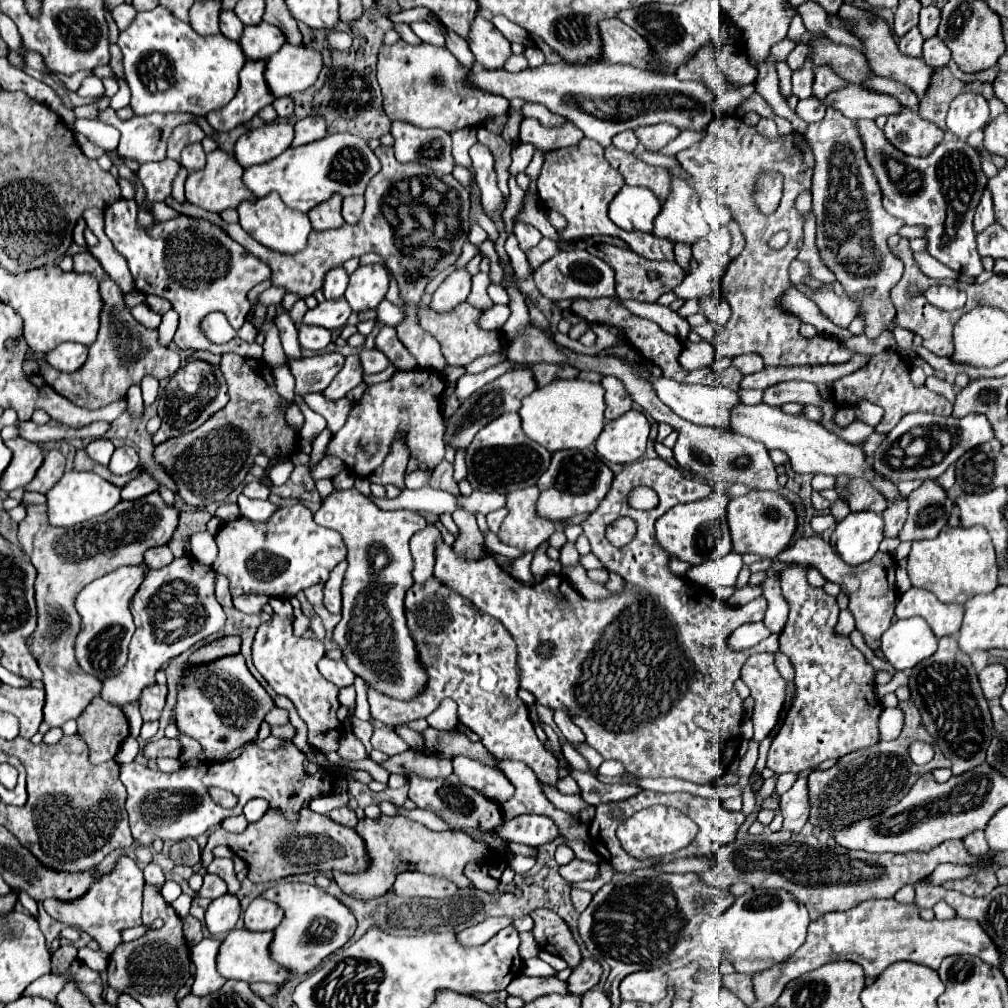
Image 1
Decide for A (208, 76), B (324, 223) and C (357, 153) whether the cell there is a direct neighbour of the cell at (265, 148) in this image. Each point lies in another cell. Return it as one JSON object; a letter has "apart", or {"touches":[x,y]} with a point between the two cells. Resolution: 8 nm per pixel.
{"A":"apart","B":"apart","C":{"touches":[275,156]}}

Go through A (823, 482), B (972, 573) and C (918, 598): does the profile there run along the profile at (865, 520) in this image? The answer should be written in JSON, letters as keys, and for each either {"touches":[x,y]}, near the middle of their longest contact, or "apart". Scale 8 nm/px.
{"A":"apart","B":"apart","C":"apart"}

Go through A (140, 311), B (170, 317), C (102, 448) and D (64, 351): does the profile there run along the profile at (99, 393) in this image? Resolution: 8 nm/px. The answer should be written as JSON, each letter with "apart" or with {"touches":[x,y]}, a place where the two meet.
{"A":{"touches":[139,322]},"B":{"touches":[157,340]},"C":"apart","D":{"touches":[64,371]}}

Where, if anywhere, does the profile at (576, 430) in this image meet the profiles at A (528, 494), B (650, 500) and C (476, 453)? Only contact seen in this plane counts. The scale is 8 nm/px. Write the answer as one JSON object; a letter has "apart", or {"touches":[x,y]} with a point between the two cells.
{"A":"apart","B":"apart","C":{"touches":[530,437]}}

